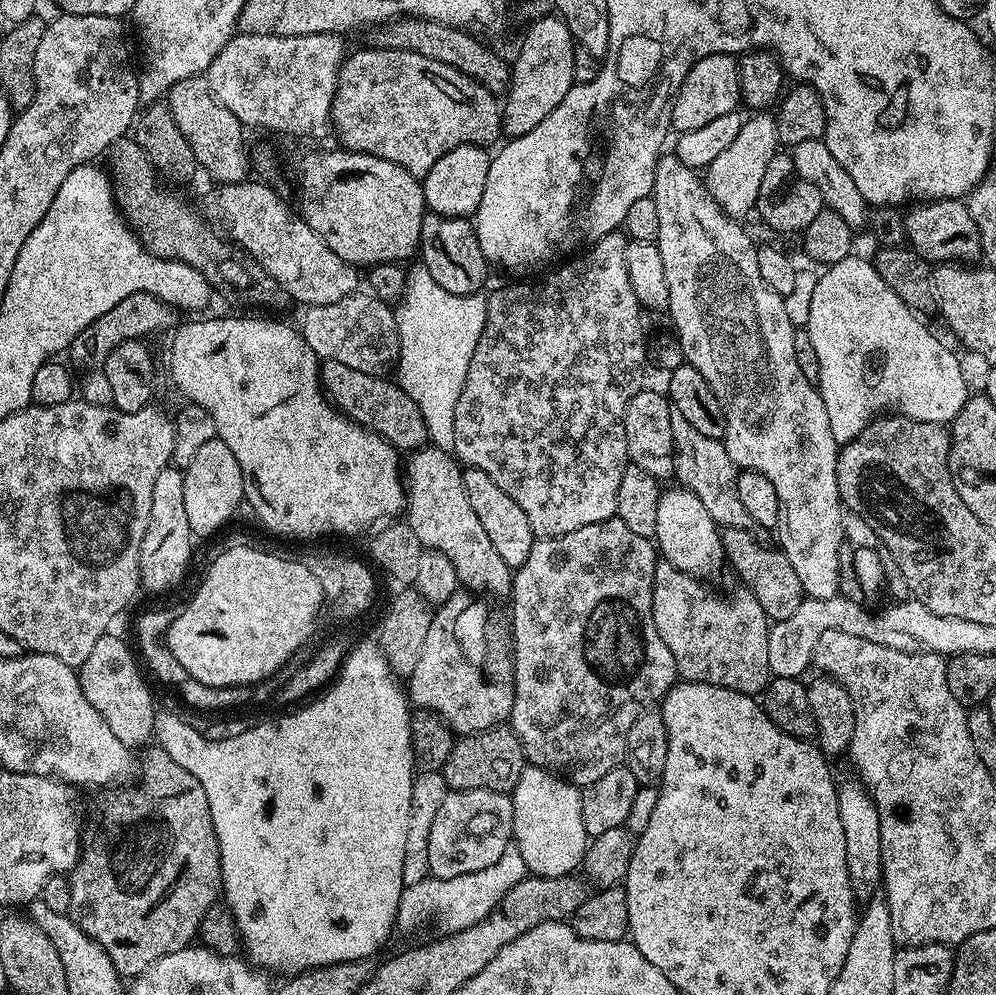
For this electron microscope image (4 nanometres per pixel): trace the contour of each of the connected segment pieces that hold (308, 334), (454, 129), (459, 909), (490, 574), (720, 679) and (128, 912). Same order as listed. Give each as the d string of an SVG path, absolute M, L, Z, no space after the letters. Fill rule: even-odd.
M353 294L338 302L314 304L304 316L302 335L321 361L342 362L354 370L379 376L400 359L396 313L383 300L371 294Z
M367 46L361 52L345 55L344 63L340 66L340 77L336 83L336 93L334 94L334 102L332 103L332 119L331 127L340 131L340 140L345 149L349 152L365 152L371 156L378 158L386 158L386 162L394 162L398 166L405 168L411 176L423 178L430 170L430 166L434 166L434 162L438 162L438 158L442 158L442 154L446 154L450 150L454 150L463 144L479 144L481 146L492 146L496 139L502 136L502 104L498 99L497 93L486 90L486 86L482 86L474 78L470 78L467 74L459 72L450 64L443 64L434 58L428 58L417 52L411 52L405 48L378 48L375 46Z
M509 846L502 858L498 858L494 866L486 866L486 870L474 870L474 874L462 874L458 878L432 876L417 884L409 884L398 902L396 928L416 932L427 924L437 924L441 928L439 931L444 934L466 930L495 912L506 894L514 890L514 886L518 886L518 882L522 882L527 875L529 870L526 862L522 862L522 854L514 846Z
M425 446L413 451L412 456L406 460L406 522L418 534L418 542L425 549L441 552L454 562L454 570L458 572L461 585L468 590L480 590L485 588L496 596L507 597L512 590L513 569L502 562L498 555L498 549L490 542L478 514L470 506L470 498L466 494L466 482L464 481L464 468L452 452L443 452L435 446Z
M660 562L654 570L652 617L658 630L658 638L666 642L674 658L676 675L681 681L722 686L738 694L759 697L772 676L770 653L766 651L770 627L768 615L762 610L762 606L758 606L758 598L754 598L750 591L740 590L733 600L723 600L718 593L711 592L704 584L707 583L703 579L686 574L673 564Z
M148 746L143 749L144 764L142 760L142 776L144 772L144 792L124 792L128 790L120 790L117 796L112 796L104 804L104 832L108 836L112 836L112 844L92 844L83 849L80 853L79 860L73 865L68 880L68 900L72 903L70 909L71 915L81 930L90 938L94 938L94 942L98 942L102 946L102 950L106 950L106 954L110 954L110 962L114 962L114 966L120 972L121 977L135 978L138 974L142 974L142 970L146 970L146 966L154 966L154 962L158 962L158 958L166 958L166 954L174 954L178 950L189 947L197 939L200 923L202 918L206 918L206 910L210 910L212 904L217 903L222 896L222 866L220 865L220 851L218 850L218 838L214 834L214 818L210 814L210 802L206 802L206 790L202 790L202 782L198 782L198 778L194 778L194 774L190 774L190 770L182 770L182 766L178 766L178 762L174 762L174 758L170 758L170 754L166 754L166 750L162 750L158 746Z

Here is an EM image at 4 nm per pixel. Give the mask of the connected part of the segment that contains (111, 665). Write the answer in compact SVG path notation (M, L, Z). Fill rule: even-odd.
M105 634L98 638L94 651L78 669L82 694L86 694L86 702L90 702L90 706L94 706L94 710L98 710L102 718L106 718L106 726L110 726L110 731L114 733L114 738L118 738L118 742L130 749L140 750L153 739L158 705L152 701L152 692L144 681L145 673L138 663L137 653L130 644L128 649L128 644L122 637L112 635Z

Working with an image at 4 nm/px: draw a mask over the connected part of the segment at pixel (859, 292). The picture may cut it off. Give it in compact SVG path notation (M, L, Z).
M853 254L842 258L842 262L829 264L819 273L816 285L814 286L814 299L810 301L810 318L806 325L806 331L810 334L810 342L814 346L814 351L818 353L818 387L820 397L826 406L826 418L830 418L830 434L834 434L837 445L843 446L851 442L855 436L862 434L866 425L877 419L878 414L891 414L893 416L905 416L918 422L934 422L945 426L951 425L952 419L962 410L962 406L968 400L970 389L964 381L964 368L960 365L960 360L923 324L921 317L890 290L890 286L878 274L875 263L871 259L863 260L859 254Z

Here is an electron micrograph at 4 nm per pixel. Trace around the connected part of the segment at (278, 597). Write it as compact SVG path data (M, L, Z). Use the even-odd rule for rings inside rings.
M228 552L227 558L207 567L204 581L169 626L166 643L187 672L194 674L198 682L206 682L206 686L253 686L274 675L317 631L318 627L310 620L318 603L316 584L302 574L301 568L285 566L284 560L262 558L260 553Z

